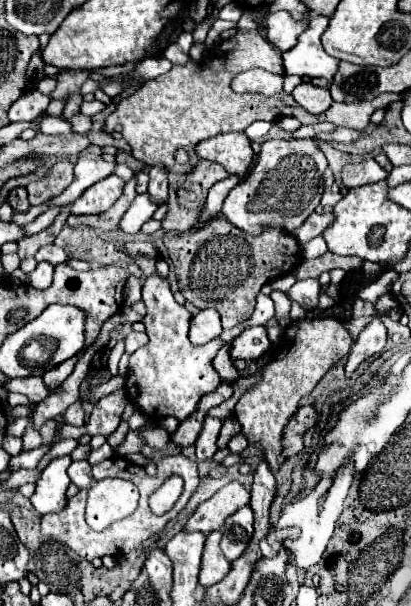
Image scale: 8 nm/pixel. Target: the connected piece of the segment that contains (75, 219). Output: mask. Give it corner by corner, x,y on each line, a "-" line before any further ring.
136,179
128,181
126,187
124,187
124,193
120,195
120,199
104,213
98,213
98,215
70,215
68,217
68,225
70,227
78,227
78,225
90,225
94,229
100,229
100,231
112,231
118,227
118,221
120,217
124,215
124,211
128,209
128,205
132,203
132,199
136,197

